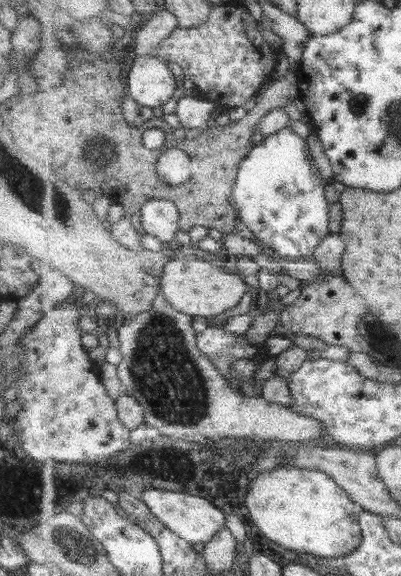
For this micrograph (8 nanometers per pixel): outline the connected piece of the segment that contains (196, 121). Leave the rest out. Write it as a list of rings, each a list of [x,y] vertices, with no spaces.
[[[186,92],[185,96],[178,100],[175,113],[179,116],[181,126],[188,134],[193,134],[205,129],[206,122],[214,118],[217,107],[215,102],[192,97]]]

